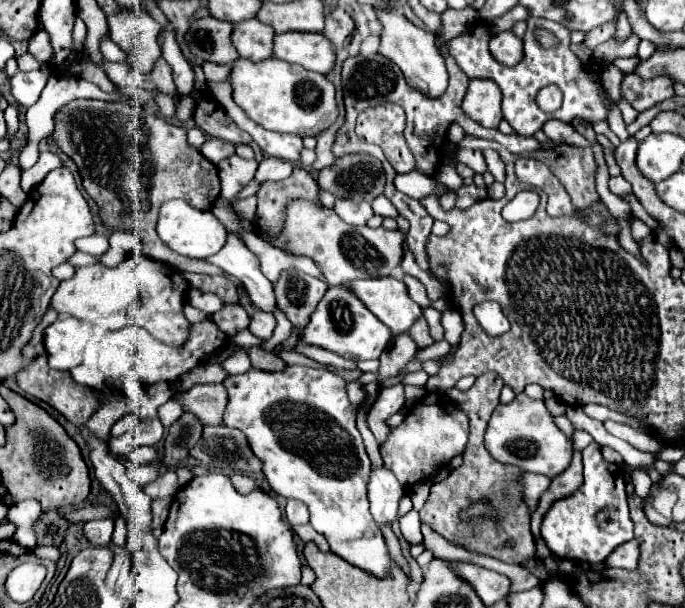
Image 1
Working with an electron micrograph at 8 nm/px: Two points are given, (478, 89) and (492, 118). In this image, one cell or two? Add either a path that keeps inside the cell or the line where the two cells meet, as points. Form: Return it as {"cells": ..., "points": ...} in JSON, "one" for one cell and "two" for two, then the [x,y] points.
{"cells":"one","points":[[481,104]]}

